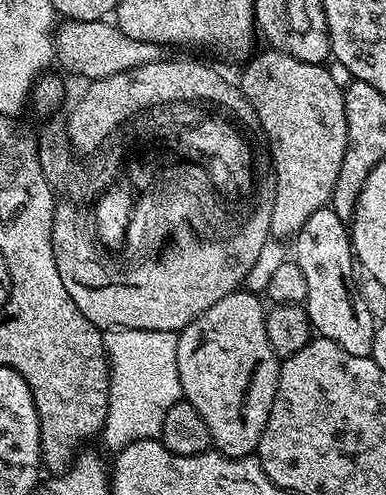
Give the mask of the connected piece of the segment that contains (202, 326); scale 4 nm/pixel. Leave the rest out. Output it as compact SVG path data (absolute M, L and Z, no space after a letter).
M245 288L233 290L224 300L216 300L208 312L196 316L192 324L177 331L176 368L180 372L182 398L200 412L200 420L208 424L213 449L226 458L249 458L257 451L276 396L280 359L268 344L267 311L264 306L262 310L261 301L257 293Z

